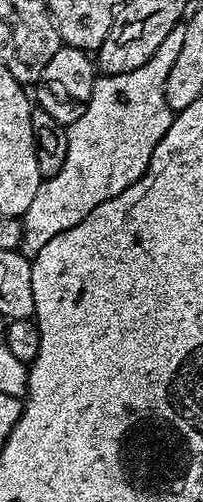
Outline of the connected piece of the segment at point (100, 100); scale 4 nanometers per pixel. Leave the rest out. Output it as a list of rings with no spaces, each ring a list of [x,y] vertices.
[[[180,24],[165,36],[165,41],[153,56],[141,68],[133,68],[133,72],[124,74],[108,74],[96,77],[95,87],[91,93],[89,104],[81,116],[70,126],[67,132],[67,151],[65,164],[61,172],[52,178],[44,178],[37,188],[37,196],[33,196],[33,204],[21,216],[23,224],[22,253],[34,256],[53,236],[73,228],[73,224],[81,224],[97,204],[105,204],[105,200],[113,200],[113,196],[121,196],[129,184],[133,184],[149,168],[149,160],[153,156],[153,148],[161,144],[161,136],[169,132],[169,124],[173,111],[165,100],[165,80],[169,80],[169,68],[173,68],[173,60],[177,60],[177,52],[185,41],[185,25]]]

